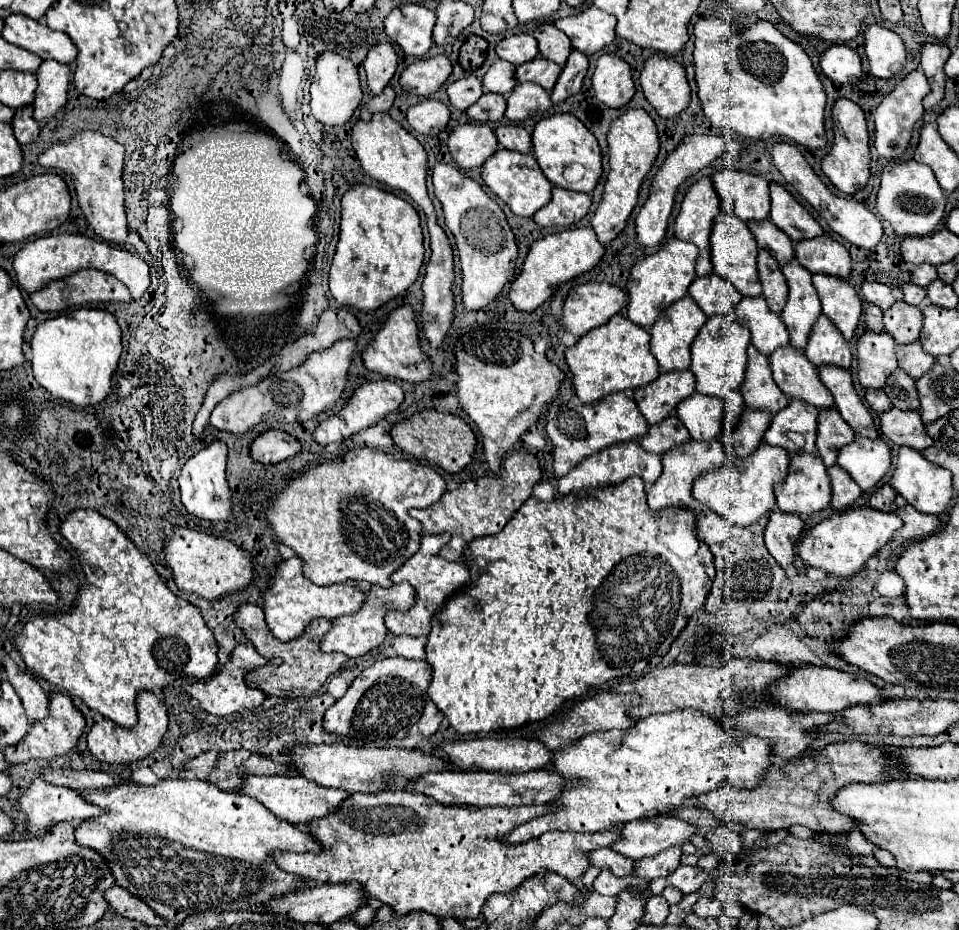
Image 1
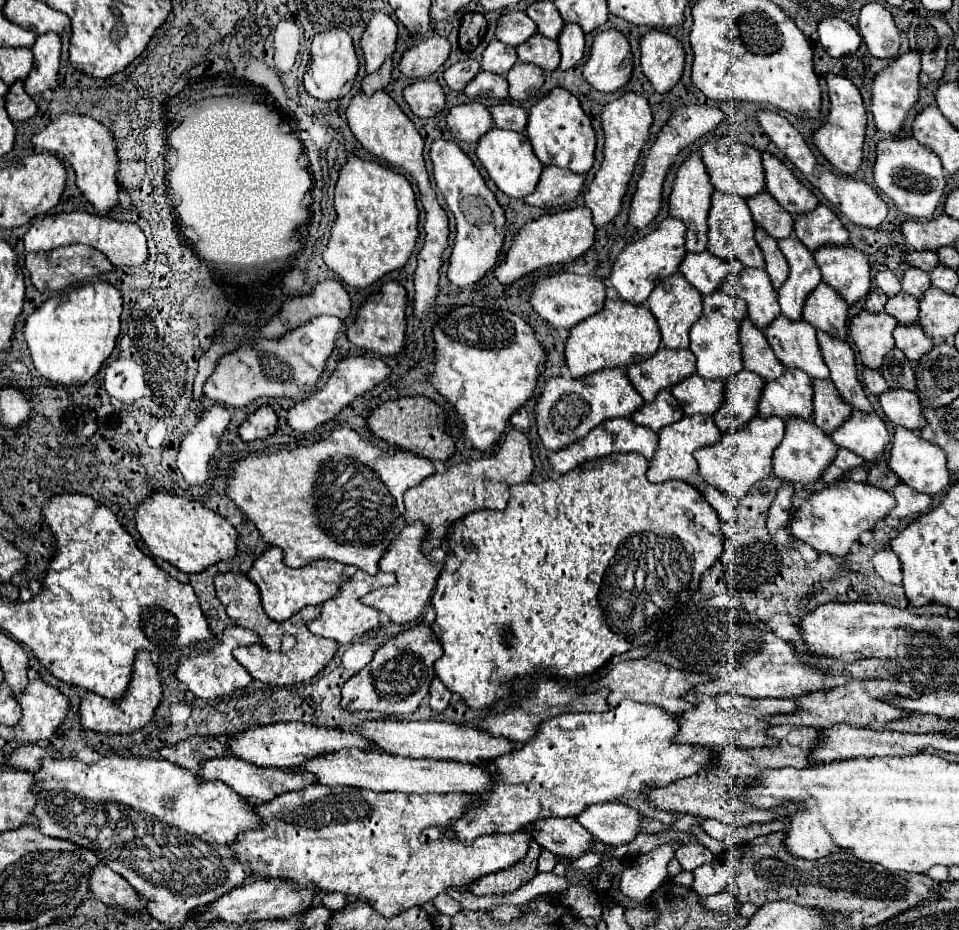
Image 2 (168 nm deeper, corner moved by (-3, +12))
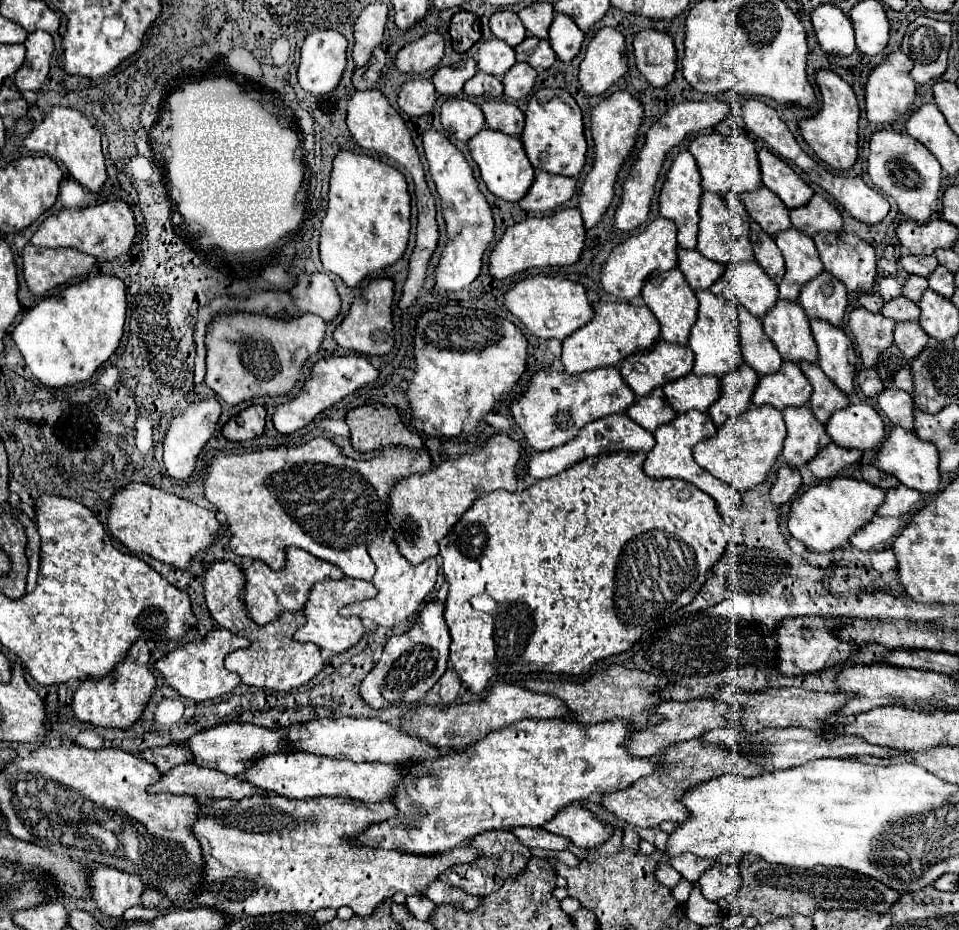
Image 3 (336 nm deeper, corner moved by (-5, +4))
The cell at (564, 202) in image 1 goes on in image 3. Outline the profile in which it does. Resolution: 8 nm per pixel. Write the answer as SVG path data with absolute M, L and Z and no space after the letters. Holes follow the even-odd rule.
M537 170L533 184L529 192L519 200L519 206L523 210L545 212L565 204L573 194L575 194L575 178Z

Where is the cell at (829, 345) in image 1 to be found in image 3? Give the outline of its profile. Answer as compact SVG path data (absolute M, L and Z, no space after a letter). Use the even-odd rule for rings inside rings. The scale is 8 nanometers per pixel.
M823 270L813 282L807 282L805 288L801 288L799 304L809 318L821 318L833 326L841 326L847 306L847 290L841 280Z

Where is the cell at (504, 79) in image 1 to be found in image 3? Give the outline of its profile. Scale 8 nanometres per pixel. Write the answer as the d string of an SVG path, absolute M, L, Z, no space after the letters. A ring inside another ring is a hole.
M491 38L479 46L477 68L481 72L501 78L513 64L515 64L515 50L507 42Z

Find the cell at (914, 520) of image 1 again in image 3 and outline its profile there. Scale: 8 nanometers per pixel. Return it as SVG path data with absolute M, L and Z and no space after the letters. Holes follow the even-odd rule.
M903 484L889 488L885 494L885 504L881 504L881 508L877 508L879 516L901 516L911 512L917 504L921 502L921 494L913 488L907 488Z

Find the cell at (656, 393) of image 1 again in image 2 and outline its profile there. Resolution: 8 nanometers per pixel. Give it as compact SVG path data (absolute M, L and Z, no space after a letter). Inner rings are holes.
M659 348L647 362L627 368L627 376L645 402L653 402L659 390L695 374L695 356L691 350Z

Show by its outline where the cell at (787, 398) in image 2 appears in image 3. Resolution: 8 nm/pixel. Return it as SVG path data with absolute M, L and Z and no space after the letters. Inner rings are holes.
M785 360L777 374L759 378L751 402L755 406L771 404L777 410L783 410L787 406L803 406L809 402L809 398L811 386L799 364Z

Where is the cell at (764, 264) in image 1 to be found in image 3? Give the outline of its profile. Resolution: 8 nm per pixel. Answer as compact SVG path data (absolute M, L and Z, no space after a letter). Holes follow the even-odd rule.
M751 222L751 246L753 246L757 264L769 274L769 278L775 284L779 284L785 276L783 256L777 248L773 236L765 234L765 230L761 230L761 226L757 226L757 222Z

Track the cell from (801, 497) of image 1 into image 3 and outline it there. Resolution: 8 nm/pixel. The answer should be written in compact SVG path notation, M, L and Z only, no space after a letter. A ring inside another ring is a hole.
M793 406L783 410L785 424L787 424L787 438L783 446L783 458L789 466L801 468L805 466L815 454L831 442L825 426L817 422L809 406Z

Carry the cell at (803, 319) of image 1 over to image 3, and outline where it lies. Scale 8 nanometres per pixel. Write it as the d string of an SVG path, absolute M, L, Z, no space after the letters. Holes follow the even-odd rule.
M789 228L775 234L775 242L783 254L787 274L779 284L779 296L783 300L797 300L801 286L823 272L821 258L813 244L813 238L801 230Z

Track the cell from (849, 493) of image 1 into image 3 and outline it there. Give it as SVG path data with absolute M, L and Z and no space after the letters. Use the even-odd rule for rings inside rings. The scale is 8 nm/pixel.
M829 442L829 446L825 446L825 450L821 450L821 454L817 454L817 458L813 458L813 462L809 462L807 468L813 472L817 480L831 480L839 476L839 472L845 466L855 464L859 458L859 450L843 450L835 442Z

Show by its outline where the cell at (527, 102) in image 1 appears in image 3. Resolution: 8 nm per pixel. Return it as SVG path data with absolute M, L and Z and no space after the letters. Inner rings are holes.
M525 62L513 64L501 80L503 88L505 88L505 96L511 100L525 98L535 84L535 76L537 76L537 72L529 64L525 64Z

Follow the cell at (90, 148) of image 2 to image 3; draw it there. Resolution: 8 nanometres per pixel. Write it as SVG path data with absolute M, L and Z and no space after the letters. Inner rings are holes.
M55 106L51 108L51 112L45 116L45 120L35 126L35 130L23 140L25 148L29 152L35 154L47 154L53 160L61 160L67 170L71 172L71 176L85 188L89 188L91 192L97 192L103 182L107 180L107 172L105 172L105 158L103 158L103 150L101 150L101 134L99 130L89 122L87 116L83 116L81 112L77 112L75 108L67 108L67 106Z

